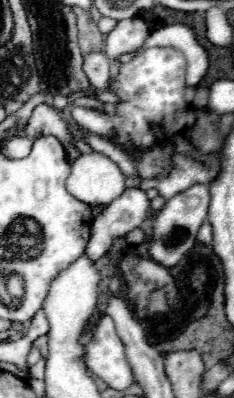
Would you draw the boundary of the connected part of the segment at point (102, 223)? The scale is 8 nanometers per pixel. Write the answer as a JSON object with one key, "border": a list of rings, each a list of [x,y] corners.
{"border":[[[126,190],[90,226],[90,242],[85,253],[94,262],[110,248],[110,240],[116,236],[126,236],[146,220],[150,210],[150,200],[142,190]]]}

